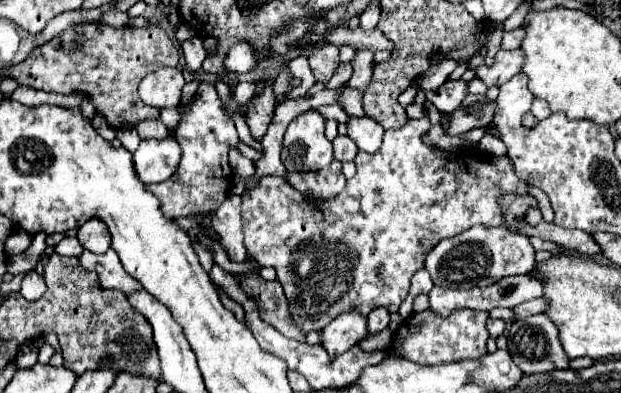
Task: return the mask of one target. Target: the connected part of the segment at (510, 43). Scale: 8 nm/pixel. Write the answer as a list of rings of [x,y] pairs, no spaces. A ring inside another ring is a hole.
[[[519,27],[515,31],[507,31],[503,33],[503,43],[501,43],[501,49],[519,49],[521,47],[521,41],[525,37],[525,27]]]

